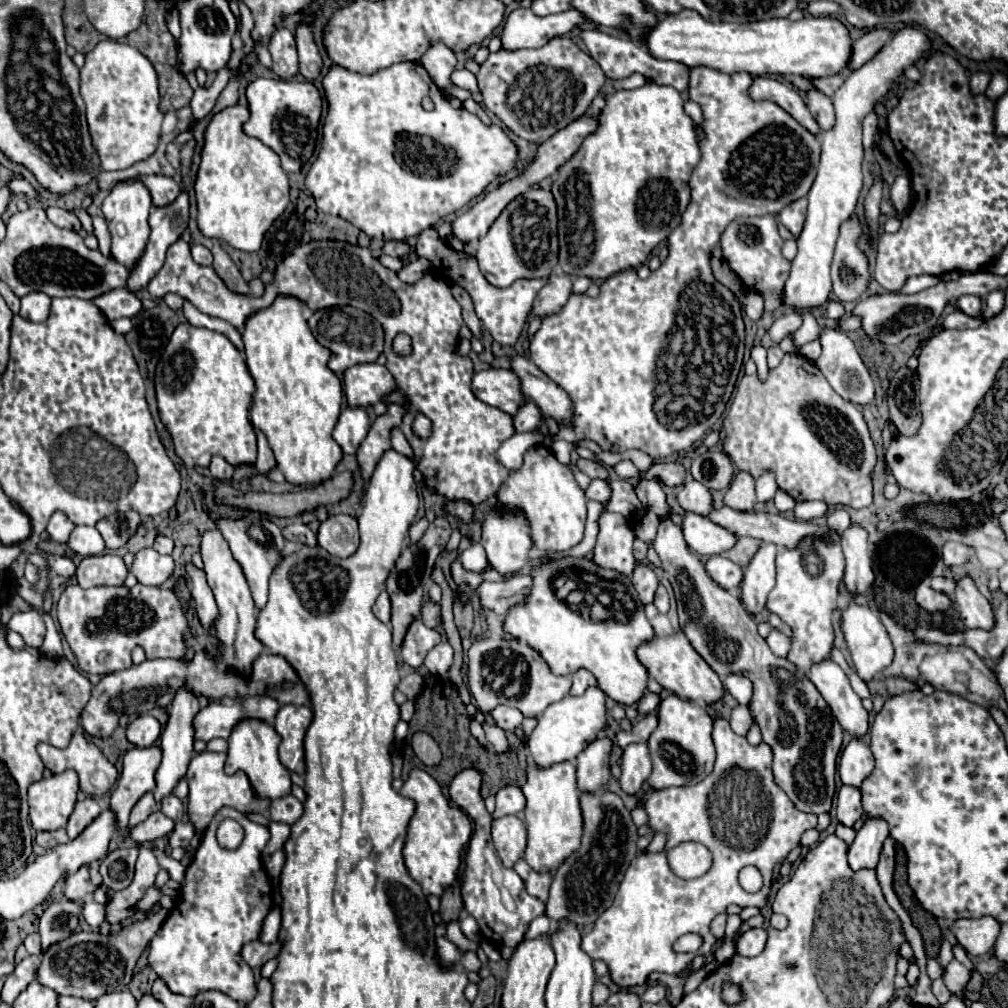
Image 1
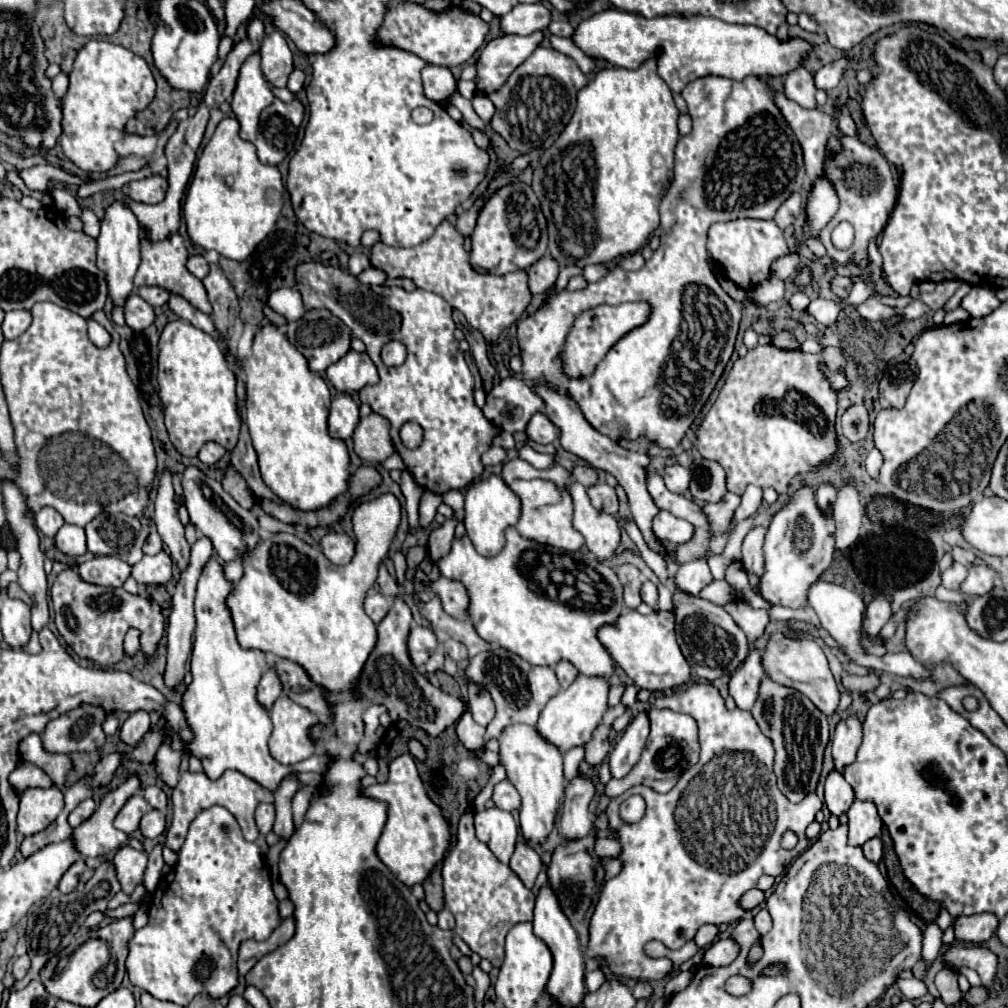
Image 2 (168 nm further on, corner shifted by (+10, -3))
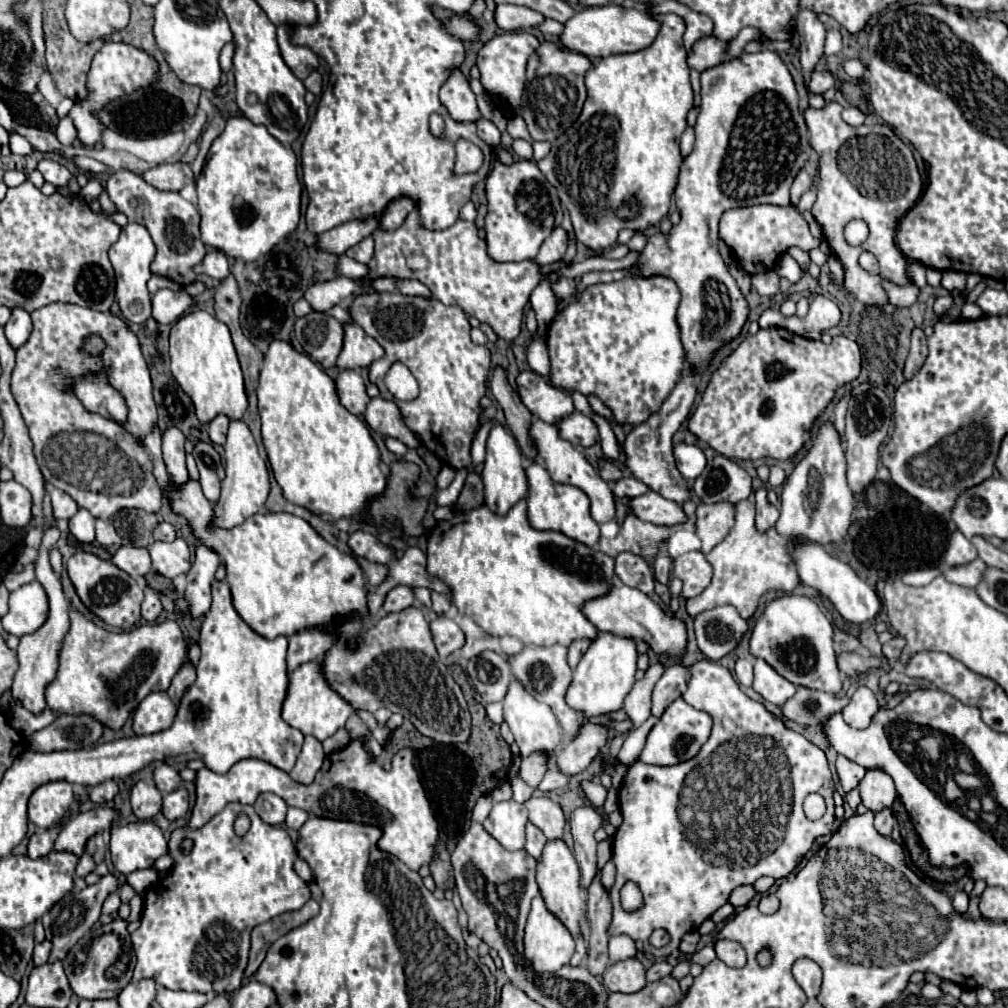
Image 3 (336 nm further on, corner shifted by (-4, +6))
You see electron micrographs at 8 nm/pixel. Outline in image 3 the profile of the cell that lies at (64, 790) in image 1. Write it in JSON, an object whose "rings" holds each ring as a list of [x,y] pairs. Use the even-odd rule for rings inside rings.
{"rings":[[[52,781],[40,785],[30,797],[28,819],[40,829],[48,829],[64,817],[72,803],[74,789],[68,781]]]}

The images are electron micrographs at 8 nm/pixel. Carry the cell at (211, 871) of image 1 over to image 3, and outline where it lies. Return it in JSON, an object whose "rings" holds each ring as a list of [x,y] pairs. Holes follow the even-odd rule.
{"rings":[[[228,803],[202,829],[196,831],[190,831],[188,827],[174,829],[168,845],[174,857],[174,869],[148,889],[142,925],[132,933],[132,943],[138,959],[132,981],[150,977],[158,985],[164,985],[166,989],[174,991],[196,991],[196,993],[234,991],[240,987],[248,963],[250,931],[276,915],[300,909],[310,899],[308,885],[292,869],[292,863],[298,859],[296,847],[282,827],[272,827],[264,823],[252,805],[242,803]],[[238,813],[246,813],[252,821],[244,837],[238,837],[232,829],[232,823]],[[184,837],[194,841],[190,853],[180,851],[180,841]]]}

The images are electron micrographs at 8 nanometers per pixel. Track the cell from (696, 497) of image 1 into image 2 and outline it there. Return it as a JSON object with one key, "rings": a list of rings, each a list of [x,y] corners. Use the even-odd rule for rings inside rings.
{"rings":[[[670,464],[666,466],[664,470],[664,482],[666,482],[666,488],[670,492],[676,492],[676,494],[684,494],[688,490],[688,482],[690,482],[690,472],[682,466],[682,464]]]}

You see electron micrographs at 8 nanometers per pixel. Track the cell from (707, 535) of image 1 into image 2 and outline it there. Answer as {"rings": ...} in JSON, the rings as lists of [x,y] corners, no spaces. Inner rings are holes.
{"rings":[[[660,510],[656,514],[656,518],[652,520],[652,532],[660,540],[668,540],[672,544],[682,544],[682,542],[688,542],[692,538],[694,526],[686,520],[680,520],[680,518],[672,516],[666,510]]]}

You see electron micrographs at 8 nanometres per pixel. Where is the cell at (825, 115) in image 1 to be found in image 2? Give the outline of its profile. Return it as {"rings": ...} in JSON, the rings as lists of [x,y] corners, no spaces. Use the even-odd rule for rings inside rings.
{"rings":[[[804,66],[792,70],[792,74],[786,74],[784,94],[786,94],[786,98],[794,100],[796,104],[800,104],[804,108],[816,108],[816,100],[814,100],[816,86],[814,86],[812,74]]]}

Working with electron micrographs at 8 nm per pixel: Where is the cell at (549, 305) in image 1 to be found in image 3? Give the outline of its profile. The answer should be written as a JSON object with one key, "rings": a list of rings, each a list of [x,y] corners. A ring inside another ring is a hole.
{"rings":[[[558,227],[558,229],[554,229],[554,233],[542,243],[540,253],[536,255],[534,261],[538,261],[542,267],[544,267],[544,265],[550,265],[550,263],[558,263],[558,261],[562,261],[562,255],[566,253],[566,247],[568,247],[568,237],[566,237],[564,229]]]}

